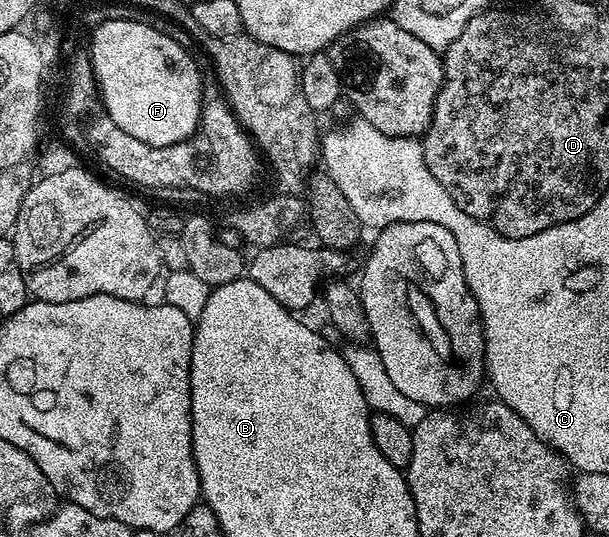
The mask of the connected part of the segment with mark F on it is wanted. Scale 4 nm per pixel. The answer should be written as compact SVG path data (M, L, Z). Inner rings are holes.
M104 21L89 33L88 45L91 62L95 70L100 100L105 115L110 117L115 128L140 138L148 146L172 146L187 143L190 135L199 131L202 122L202 80L203 69L199 68L195 57L184 46L168 38L159 30L154 30L136 21Z

